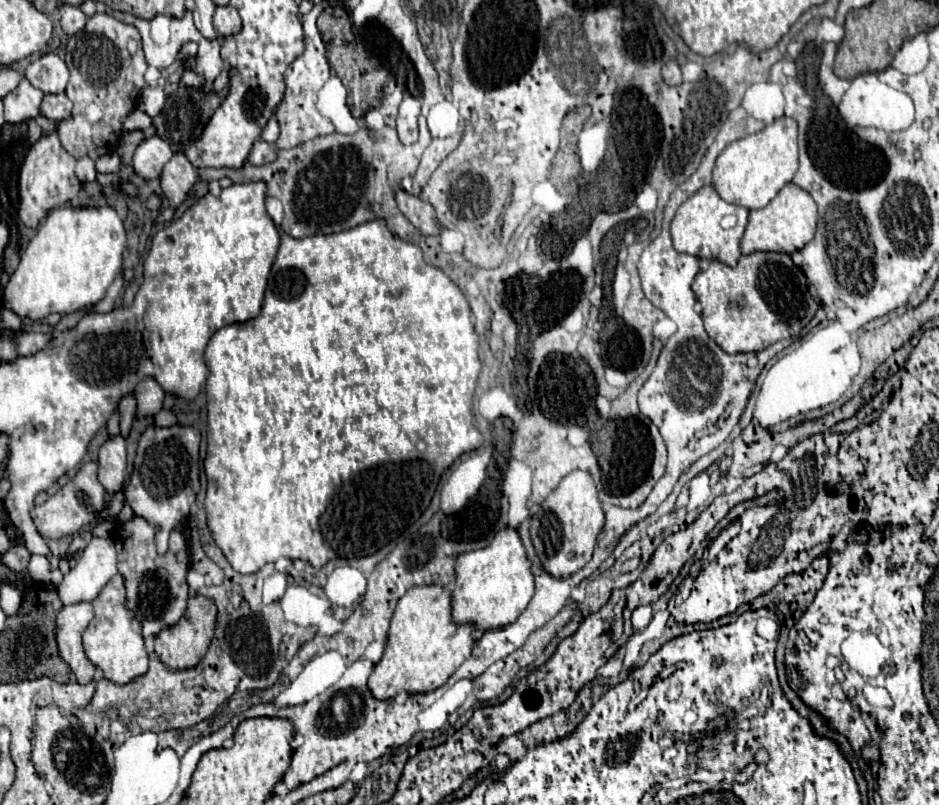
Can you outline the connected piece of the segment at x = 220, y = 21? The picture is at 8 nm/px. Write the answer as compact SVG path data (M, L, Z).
M218 6L216 14L214 14L214 26L220 32L220 36L230 38L240 32L242 20L240 20L240 14L236 12L234 6Z

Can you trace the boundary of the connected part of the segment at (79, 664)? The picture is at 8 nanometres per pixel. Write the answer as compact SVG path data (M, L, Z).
M72 604L64 606L58 612L58 624L56 624L56 638L58 638L58 650L62 660L70 666L74 672L78 684L88 684L96 676L96 668L86 658L82 650L82 634L92 622L94 612L92 604Z

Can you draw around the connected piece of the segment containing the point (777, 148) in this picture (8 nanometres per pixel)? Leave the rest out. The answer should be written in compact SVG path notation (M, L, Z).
M792 118L774 120L764 130L732 142L716 160L714 180L716 192L728 204L748 210L764 208L796 174L798 170L798 124Z

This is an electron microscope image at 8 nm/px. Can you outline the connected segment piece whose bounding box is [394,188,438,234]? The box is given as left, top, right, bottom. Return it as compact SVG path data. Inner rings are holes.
M398 188L396 192L396 202L400 212L422 232L422 234L436 234L438 232L438 222L434 216L434 208L428 202L422 202L420 198L404 192Z

